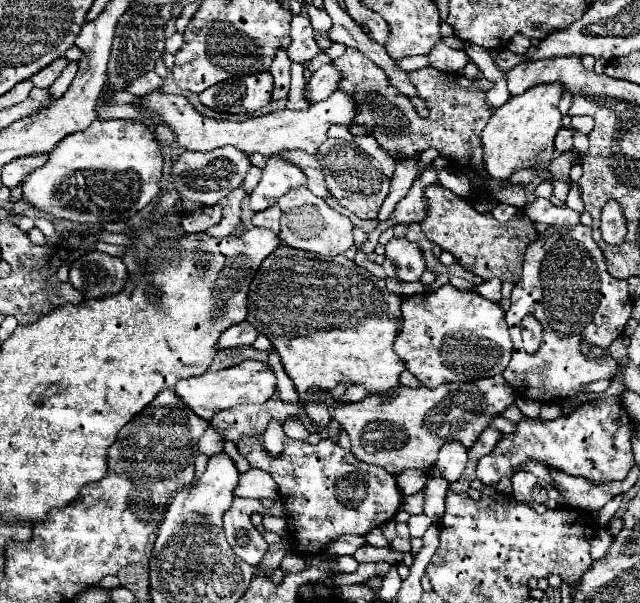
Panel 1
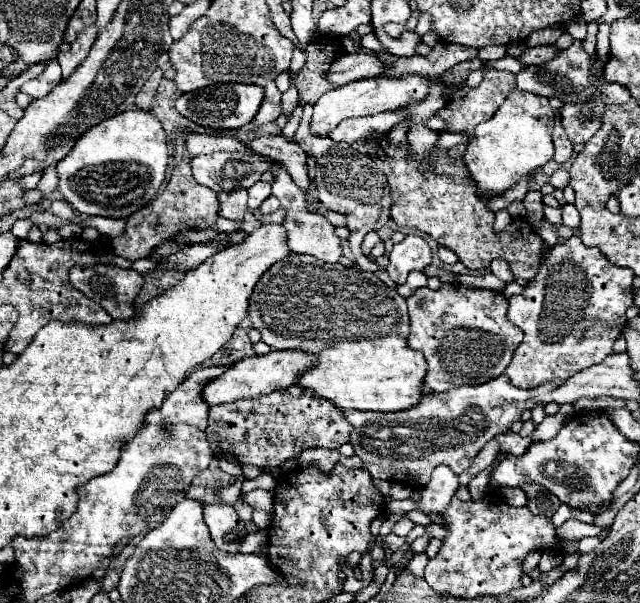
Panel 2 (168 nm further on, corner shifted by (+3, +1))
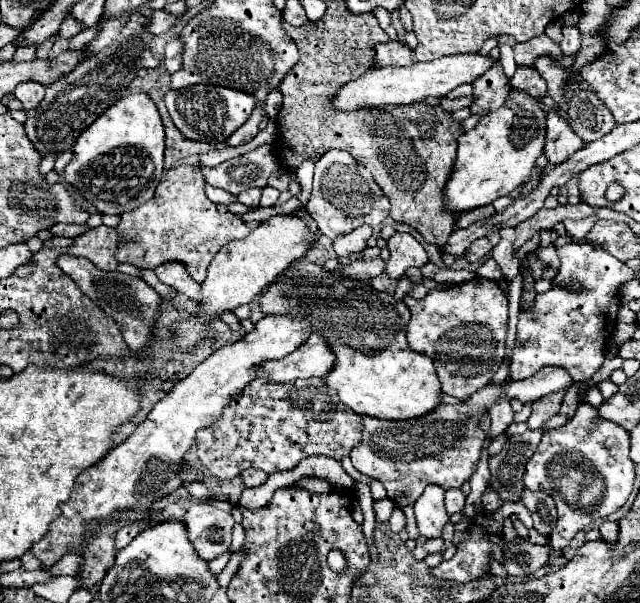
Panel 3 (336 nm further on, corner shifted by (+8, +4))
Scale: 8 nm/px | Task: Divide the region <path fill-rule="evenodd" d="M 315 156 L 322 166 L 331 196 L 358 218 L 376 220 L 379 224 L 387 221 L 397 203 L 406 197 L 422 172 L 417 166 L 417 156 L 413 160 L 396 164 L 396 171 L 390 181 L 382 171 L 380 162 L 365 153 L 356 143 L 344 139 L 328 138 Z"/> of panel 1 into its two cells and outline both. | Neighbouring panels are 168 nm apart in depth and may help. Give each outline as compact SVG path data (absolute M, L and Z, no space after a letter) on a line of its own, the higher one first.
M328 138L315 156L322 166L331 196L358 218L376 220L391 184L380 162L365 153L356 143L337 138Z
M419 156L413 160L396 164L396 171L394 171L391 179L389 193L386 199L384 199L384 202L382 202L378 216L376 216L376 221L378 221L379 224L387 221L397 203L406 197L414 181L420 176L422 170L417 166L417 161L419 161Z

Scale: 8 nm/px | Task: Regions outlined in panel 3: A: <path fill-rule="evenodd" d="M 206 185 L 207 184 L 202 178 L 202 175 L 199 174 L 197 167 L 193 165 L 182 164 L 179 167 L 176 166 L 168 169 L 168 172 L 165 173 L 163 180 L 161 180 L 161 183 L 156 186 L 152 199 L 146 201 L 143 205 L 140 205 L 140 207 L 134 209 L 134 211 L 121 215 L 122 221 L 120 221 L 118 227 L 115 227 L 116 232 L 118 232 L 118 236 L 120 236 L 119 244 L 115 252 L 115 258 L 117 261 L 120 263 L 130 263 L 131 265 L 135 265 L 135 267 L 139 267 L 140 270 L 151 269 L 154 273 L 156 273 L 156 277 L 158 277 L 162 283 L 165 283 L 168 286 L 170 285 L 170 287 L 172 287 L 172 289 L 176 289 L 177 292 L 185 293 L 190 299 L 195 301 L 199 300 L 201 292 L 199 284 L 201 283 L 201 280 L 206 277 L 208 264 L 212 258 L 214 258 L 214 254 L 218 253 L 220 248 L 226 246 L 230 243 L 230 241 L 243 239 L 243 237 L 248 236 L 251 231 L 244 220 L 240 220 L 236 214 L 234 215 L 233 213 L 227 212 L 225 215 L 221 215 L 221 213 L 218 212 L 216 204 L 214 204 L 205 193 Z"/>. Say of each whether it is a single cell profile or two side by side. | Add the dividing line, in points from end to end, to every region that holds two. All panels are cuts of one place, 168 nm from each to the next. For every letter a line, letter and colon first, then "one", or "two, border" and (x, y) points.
A: two, border (153, 270), (165, 260), (179, 260), (198, 284)

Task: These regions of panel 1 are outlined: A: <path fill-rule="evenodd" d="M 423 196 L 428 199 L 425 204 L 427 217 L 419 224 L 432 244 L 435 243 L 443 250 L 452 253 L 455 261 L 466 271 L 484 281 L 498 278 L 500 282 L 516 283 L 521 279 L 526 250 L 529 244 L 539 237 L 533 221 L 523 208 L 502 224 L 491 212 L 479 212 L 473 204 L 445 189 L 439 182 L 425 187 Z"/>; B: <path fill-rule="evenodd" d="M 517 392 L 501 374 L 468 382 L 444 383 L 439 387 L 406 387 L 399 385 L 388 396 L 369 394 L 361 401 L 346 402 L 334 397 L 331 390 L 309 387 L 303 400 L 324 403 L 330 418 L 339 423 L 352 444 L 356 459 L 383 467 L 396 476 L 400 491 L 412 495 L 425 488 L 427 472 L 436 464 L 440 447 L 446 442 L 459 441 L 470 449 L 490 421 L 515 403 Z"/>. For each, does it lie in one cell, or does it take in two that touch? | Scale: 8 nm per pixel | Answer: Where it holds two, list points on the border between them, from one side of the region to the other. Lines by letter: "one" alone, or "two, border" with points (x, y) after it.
A: one
B: two, border (426, 472), (409, 467), (400, 470), (394, 475)

